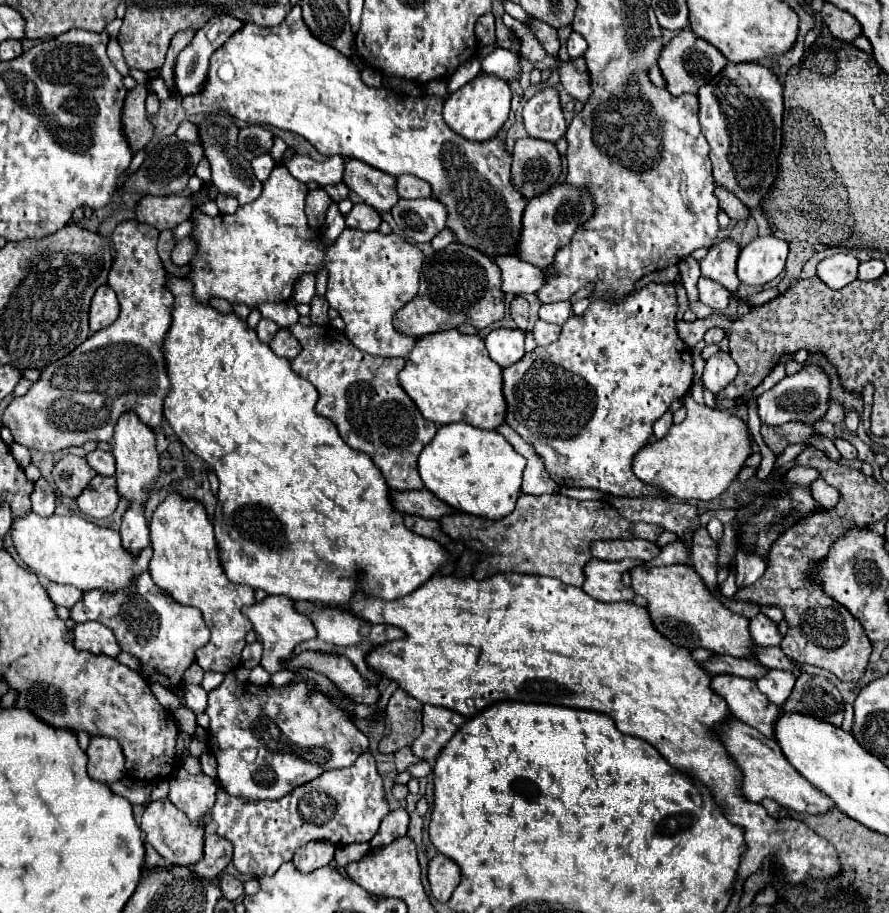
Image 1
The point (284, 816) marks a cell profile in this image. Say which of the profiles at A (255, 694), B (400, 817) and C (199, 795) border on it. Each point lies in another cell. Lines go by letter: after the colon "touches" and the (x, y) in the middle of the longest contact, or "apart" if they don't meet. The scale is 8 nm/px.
A: touches (294, 788)
B: touches (379, 826)
C: touches (214, 800)

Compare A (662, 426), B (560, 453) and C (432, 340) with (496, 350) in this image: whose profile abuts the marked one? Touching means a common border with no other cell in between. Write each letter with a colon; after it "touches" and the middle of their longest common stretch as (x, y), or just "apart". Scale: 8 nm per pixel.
A: apart
B: touches (515, 362)
C: touches (490, 356)

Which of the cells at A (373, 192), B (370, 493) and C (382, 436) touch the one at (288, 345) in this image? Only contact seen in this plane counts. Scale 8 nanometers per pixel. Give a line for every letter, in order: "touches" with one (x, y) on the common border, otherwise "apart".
A: apart
B: touches (277, 354)
C: touches (298, 341)

